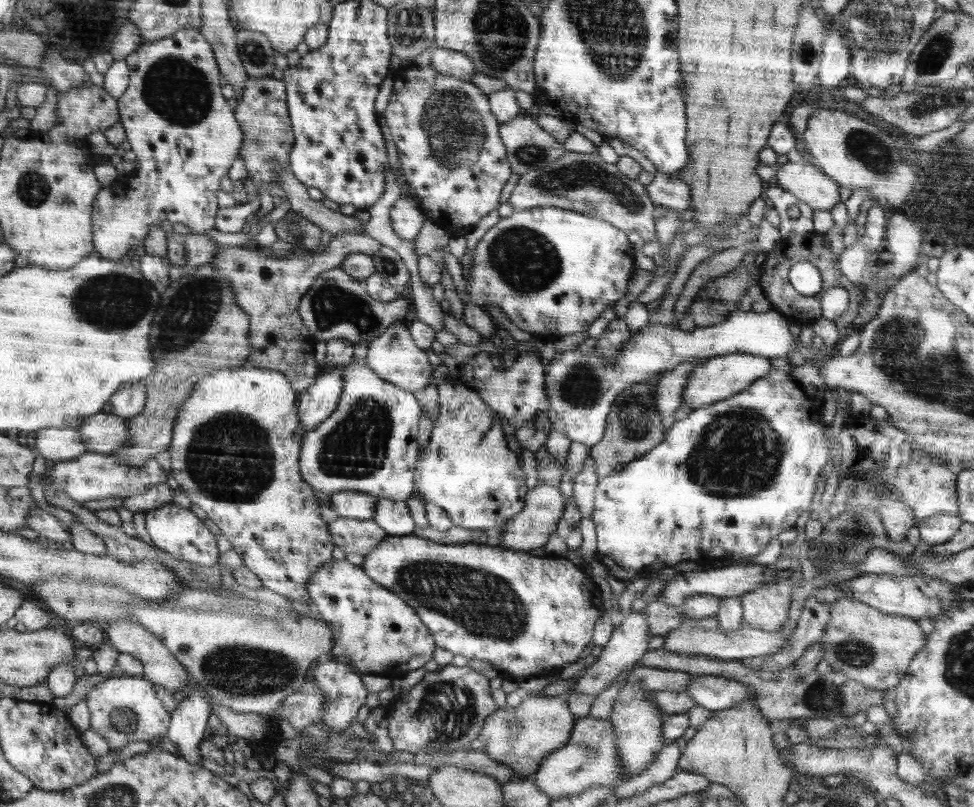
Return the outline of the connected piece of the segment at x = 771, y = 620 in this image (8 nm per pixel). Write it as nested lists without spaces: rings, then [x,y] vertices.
[[[794,578],[780,582],[760,584],[756,590],[741,594],[743,626],[765,631],[782,628],[790,610],[791,592],[796,586]]]

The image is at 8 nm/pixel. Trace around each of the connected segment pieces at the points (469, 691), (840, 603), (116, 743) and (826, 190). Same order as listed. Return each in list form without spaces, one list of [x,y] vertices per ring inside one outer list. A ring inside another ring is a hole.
[[[445,664],[435,671],[428,671],[408,694],[396,698],[387,708],[388,734],[393,742],[393,748],[411,753],[417,752],[454,752],[454,750],[468,751],[470,742],[478,736],[478,730],[484,728],[486,718],[490,718],[499,708],[492,702],[490,686],[481,673],[474,672],[465,665],[456,668],[452,664]]]
[[[848,597],[838,599],[831,604],[829,621],[820,639],[824,651],[823,659],[828,662],[832,671],[842,672],[847,678],[857,680],[869,689],[888,690],[894,688],[902,680],[910,661],[925,646],[927,635],[922,631],[919,620],[886,614],[868,606],[865,602]]]
[[[132,674],[99,679],[87,694],[86,706],[90,711],[89,729],[105,738],[109,750],[120,750],[130,742],[156,741],[165,736],[171,721],[150,681]]]
[[[798,161],[779,166],[780,184],[802,198],[814,210],[828,210],[840,202],[840,185],[824,176],[812,161]]]

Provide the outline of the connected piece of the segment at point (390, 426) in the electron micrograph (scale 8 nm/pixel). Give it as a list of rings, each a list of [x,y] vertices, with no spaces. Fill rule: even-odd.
[[[364,362],[348,365],[344,370],[344,394],[336,412],[317,429],[307,432],[301,454],[301,474],[305,482],[318,491],[331,495],[342,490],[357,491],[379,499],[407,501],[416,490],[415,467],[419,461],[420,401],[410,391],[386,382]]]

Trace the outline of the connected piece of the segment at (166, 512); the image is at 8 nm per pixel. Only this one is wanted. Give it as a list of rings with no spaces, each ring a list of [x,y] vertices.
[[[172,502],[156,509],[144,511],[146,530],[154,547],[158,547],[172,557],[192,562],[202,567],[212,567],[219,562],[219,551],[216,546],[217,537],[204,525],[191,509],[175,506]]]

